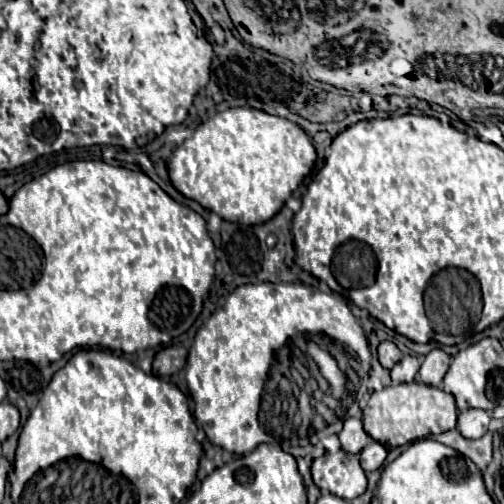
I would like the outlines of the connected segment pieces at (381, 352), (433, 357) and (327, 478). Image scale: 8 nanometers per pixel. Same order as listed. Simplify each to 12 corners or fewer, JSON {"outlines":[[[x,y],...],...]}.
{"outlines":[[[381,342],[377,356],[383,368],[391,370],[403,356],[393,342]],[[441,348],[425,356],[421,382],[439,388],[451,364]],[[323,454],[311,465],[317,488],[353,500],[367,488],[355,454]]]}

